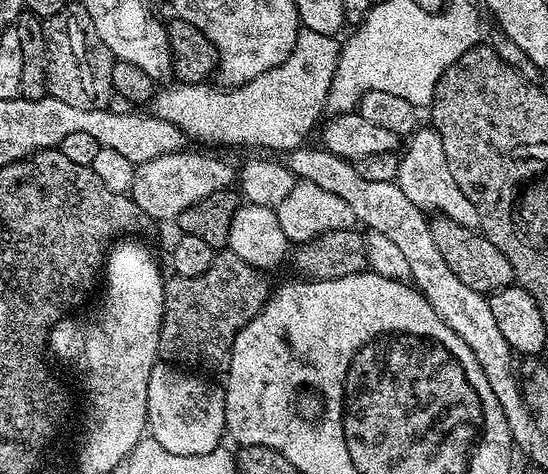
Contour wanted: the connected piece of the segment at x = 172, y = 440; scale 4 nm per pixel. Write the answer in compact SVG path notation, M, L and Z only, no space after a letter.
M156 362L148 371L143 392L147 435L176 455L202 455L214 451L220 444L220 435L226 432L223 387L219 383L203 384L192 376L195 375L185 374L164 362Z

